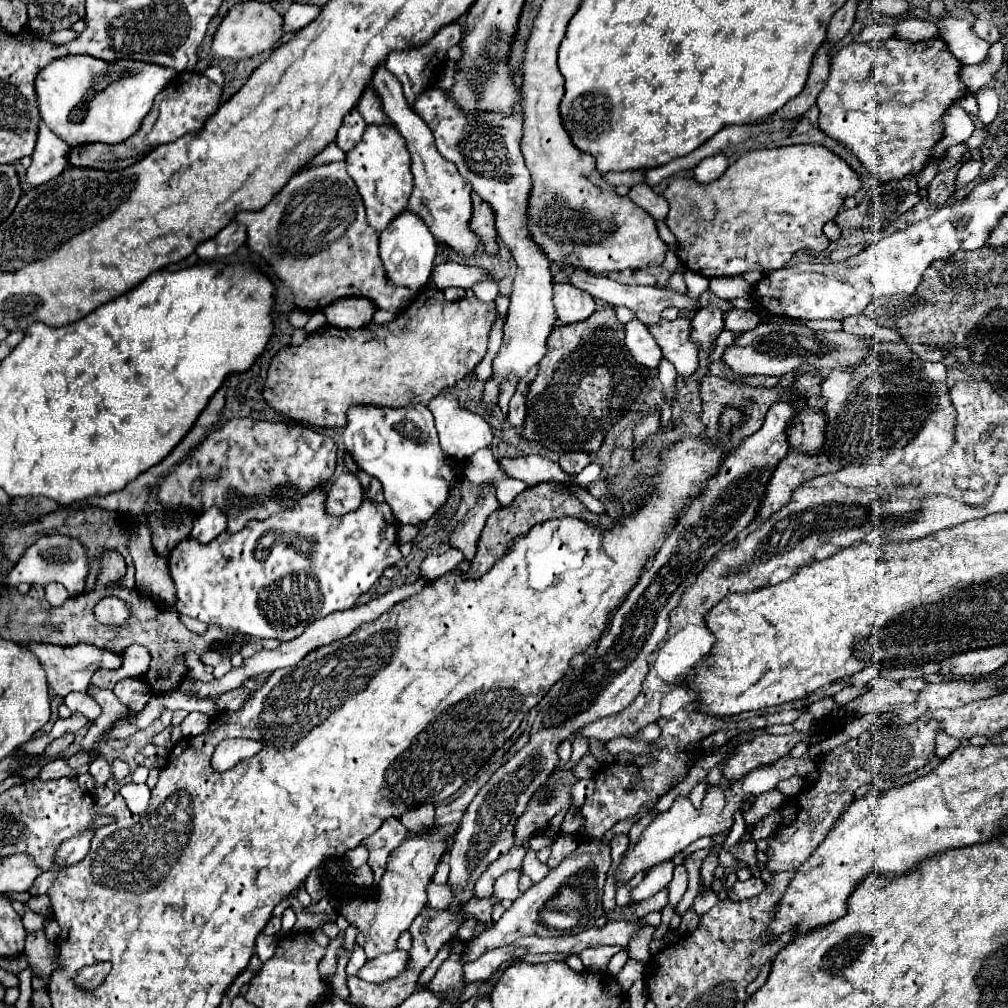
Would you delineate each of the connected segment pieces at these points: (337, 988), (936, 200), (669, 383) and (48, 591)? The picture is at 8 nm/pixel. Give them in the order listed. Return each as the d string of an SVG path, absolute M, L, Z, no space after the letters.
M339 959L339 961L337 961L337 971L335 971L335 975L331 977L331 987L333 987L333 993L335 993L335 995L339 995L341 999L345 999L345 997L349 995L347 985L345 985L345 965L347 965L347 961Z
M959 163L957 165L953 165L951 169L947 169L947 171L939 171L937 175L935 175L935 179L931 181L931 185L929 185L929 195L927 195L927 201L931 203L931 205L943 205L949 197L951 197L951 193L955 191L955 175L957 175L957 171L959 171Z
M661 359L661 363L659 363L659 379L661 379L661 383L663 383L663 391L665 391L665 401L667 401L667 403L669 403L669 393L671 393L673 387L675 387L675 377L677 377L677 371L675 371L675 367L671 365L671 361Z
M47 585L45 587L45 597L47 597L47 601L49 601L49 605L53 605L53 607L61 607L67 599L69 599L69 593L67 593L67 589L63 587L63 585Z

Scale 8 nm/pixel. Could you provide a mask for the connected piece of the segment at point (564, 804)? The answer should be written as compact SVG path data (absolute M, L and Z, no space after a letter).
M557 767L549 775L547 783L527 803L527 811L515 821L515 847L525 847L535 831L545 829L557 813L571 809L571 787L577 781L571 769L565 767Z

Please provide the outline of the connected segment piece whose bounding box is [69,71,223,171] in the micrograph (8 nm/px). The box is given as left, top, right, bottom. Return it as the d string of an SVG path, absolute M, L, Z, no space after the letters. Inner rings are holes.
M183 71L179 73L157 97L151 107L151 111L145 115L139 131L131 135L129 139L117 143L117 145L107 145L107 143L91 143L83 147L73 147L69 151L69 163L75 167L91 167L91 169L123 169L129 167L137 161L141 161L149 151L153 151L161 143L171 143L185 133L193 133L201 129L201 123L213 115L219 109L223 89L207 79L203 73L197 71Z

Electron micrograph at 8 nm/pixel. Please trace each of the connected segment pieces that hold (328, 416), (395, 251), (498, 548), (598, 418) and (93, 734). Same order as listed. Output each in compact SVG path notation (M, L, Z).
M427 285L391 323L369 323L361 329L339 329L325 325L315 333L309 333L301 345L283 347L271 359L263 397L271 407L289 419L305 421L313 427L343 427L347 409L361 403L385 407L403 407L411 403L427 405L443 389L453 387L459 379L469 375L473 367L485 357L485 343L495 319L495 303L485 303L475 297L465 297L451 303L435 285Z
M403 211L397 219L389 223L389 227L379 235L379 255L385 265L387 279L397 287L407 287L411 291L419 291L429 283L433 261L437 255L437 241L415 213Z
M539 483L539 485L527 487L523 493L519 493L513 499L513 503L509 507L501 507L495 513L491 513L491 517L487 519L487 525L483 529L483 535L479 539L477 555L471 561L471 569L465 575L469 579L481 577L507 551L507 547L509 547L509 543L515 535L525 535L531 529L531 525L537 525L537 523L543 523L543 521L549 521L549 519L557 519L557 517L567 517L567 515L587 519L591 525L597 525L597 527L603 527L603 529L609 529L611 523L613 523L613 519L609 515L595 515L595 513L587 511L585 505L581 505L581 501L563 483Z
M611 307L595 311L583 323L555 327L547 339L547 355L541 359L527 395L527 417L521 435L561 455L573 451L593 455L617 419L629 413L649 377L649 369L631 359L623 339L623 325Z
M89 685L87 693L101 705L103 715L101 715L99 719L95 719L95 721L91 723L87 735L81 737L81 739L77 739L67 751L63 751L61 757L71 757L73 753L77 753L77 751L83 749L83 747L93 747L95 741L97 741L115 721L133 715L127 707L123 707L123 705L119 703L119 699L117 699L117 697L113 695L113 691L109 691L109 689L99 689L99 687L91 687L91 685Z

